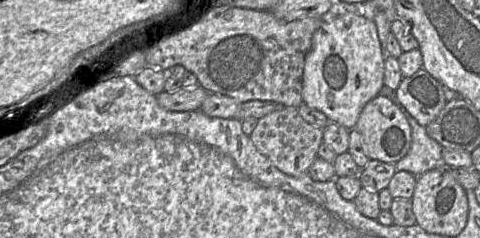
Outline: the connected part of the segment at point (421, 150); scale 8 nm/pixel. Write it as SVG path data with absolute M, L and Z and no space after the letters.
M383 86L378 95L390 98L404 112L411 127L412 139L408 153L394 166L396 171L407 171L414 176L436 169L447 168L442 157L443 147L426 132L424 126L420 125L406 110L403 108L395 95L395 90Z

